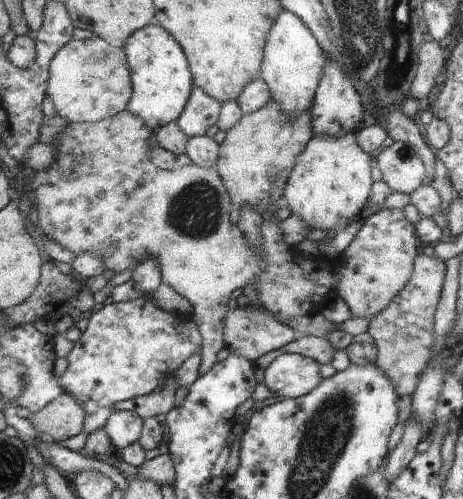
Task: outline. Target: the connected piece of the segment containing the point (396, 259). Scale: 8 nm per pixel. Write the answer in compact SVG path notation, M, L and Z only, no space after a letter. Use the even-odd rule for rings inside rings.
M125 109L123 112L112 116L111 118L97 121L94 123L69 123L60 132L60 135L56 142L53 143L55 146L56 153L54 155L54 161L46 169L38 170L30 174L28 180L28 197L32 202L33 218L40 224L41 230L46 236L51 238L59 246L63 246L67 250L73 252L76 257L85 253L93 253L100 257L105 263L105 266L109 270L113 270L116 274L121 274L125 270L132 271L137 265L140 265L146 259L154 257L157 261L161 261L161 272L162 282L167 286L170 286L178 292L183 298L186 298L193 306L193 319L198 324L201 334L204 336L204 343L202 346L201 364L199 366L199 376L209 372L217 364L217 354L226 348L224 343L224 316L228 314L229 308L227 308L227 302L229 302L229 294L233 294L235 290L243 290L248 287L251 283L258 288L260 292L260 299L265 309L269 310L277 320L283 321L285 318L295 318L296 316L305 316L309 314L319 314L323 308L328 306L328 302L331 302L335 298L341 298L349 305L352 316L357 318L366 318L370 321L375 318L378 314L382 314L384 310L387 310L393 299L404 290L405 286L410 283L414 266L416 263L417 255L420 253L420 243L418 236L416 235L415 225L407 220L405 212L402 209L379 209L373 216L363 224L359 232L355 235L353 240L345 251L339 255L336 259L324 258L318 256L312 258L311 256L305 256L305 254L298 252L295 247L290 247L284 241L283 231L278 225L280 222L267 222L262 224L262 235L264 236L264 248L253 249L252 244L249 244L244 232L240 229L239 224L233 224L229 220L229 213L231 210L240 209L239 204L235 204L230 200L229 192L227 191L227 185L225 184L224 177L217 172L217 169L203 168L201 165L192 163L185 165L181 168L177 168L174 171L166 171L159 168L153 161L151 151L153 150L149 145L149 138L153 136L154 131L149 128L149 125L144 123L142 118L135 116L129 109Z

